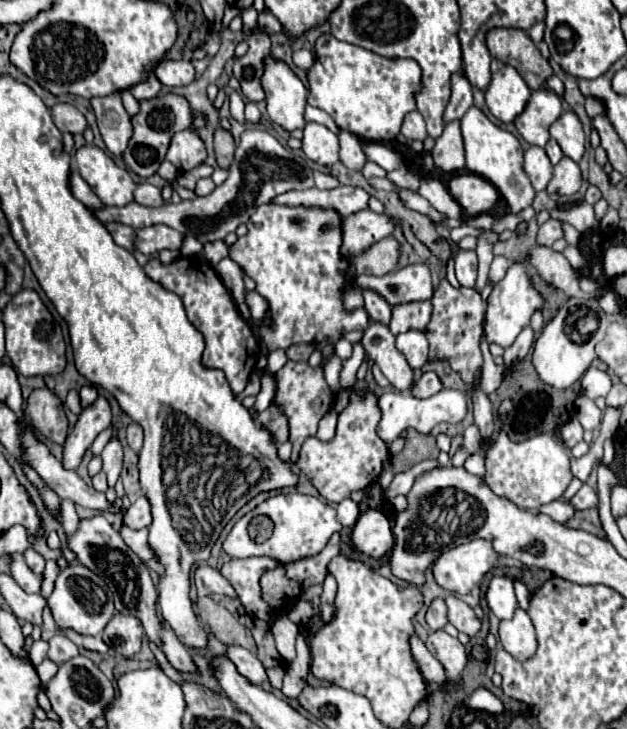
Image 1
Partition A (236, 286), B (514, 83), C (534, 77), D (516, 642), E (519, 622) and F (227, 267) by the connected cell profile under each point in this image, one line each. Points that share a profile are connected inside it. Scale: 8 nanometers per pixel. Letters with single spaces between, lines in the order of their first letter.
A F
B
C
D E

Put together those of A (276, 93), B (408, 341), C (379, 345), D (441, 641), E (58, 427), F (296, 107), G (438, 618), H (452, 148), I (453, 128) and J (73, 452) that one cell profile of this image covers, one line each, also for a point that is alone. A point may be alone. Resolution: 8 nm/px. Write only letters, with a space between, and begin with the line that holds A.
A F
B
C
D
E
G
H I
J

